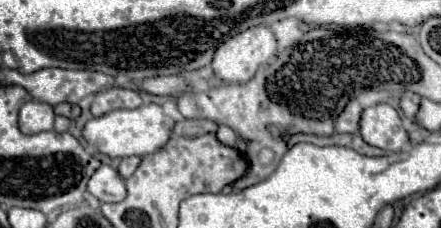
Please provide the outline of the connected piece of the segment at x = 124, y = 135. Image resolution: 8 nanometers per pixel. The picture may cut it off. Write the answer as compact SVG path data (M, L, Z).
M151 103L151 105L141 105L137 109L117 109L117 111L109 111L101 117L93 117L85 123L83 127L83 137L89 145L97 147L99 153L105 153L109 157L129 157L129 155L147 155L153 153L157 149L161 149L169 137L171 137L171 129L173 129L175 121L167 115L163 115L161 107Z

